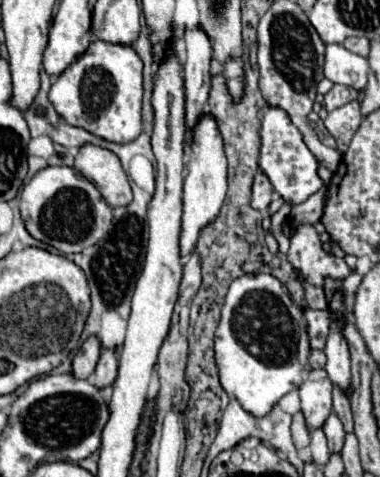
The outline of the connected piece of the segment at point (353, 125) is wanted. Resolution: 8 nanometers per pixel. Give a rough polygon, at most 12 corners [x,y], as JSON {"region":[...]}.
{"region":[[353,100],[325,120],[337,140],[337,150],[347,146],[361,124],[359,102]]}

